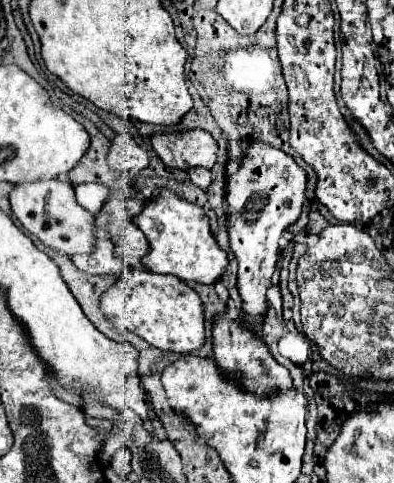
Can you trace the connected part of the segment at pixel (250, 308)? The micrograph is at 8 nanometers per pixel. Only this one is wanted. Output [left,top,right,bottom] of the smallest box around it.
[227,139,305,331]

